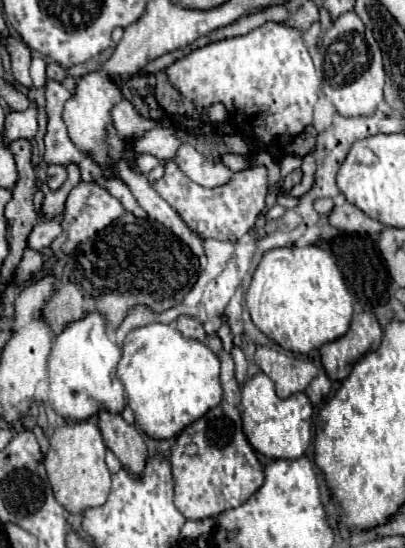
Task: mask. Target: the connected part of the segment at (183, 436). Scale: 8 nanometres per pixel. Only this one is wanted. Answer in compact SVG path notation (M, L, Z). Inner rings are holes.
M210 337L208 345L216 351L222 363L220 383L224 389L224 399L218 409L210 409L210 413L194 421L194 425L188 425L178 435L170 453L172 475L176 485L174 503L182 511L182 515L192 521L218 517L222 511L242 505L262 487L264 481L264 467L242 433L242 421L238 409L240 387L234 379L232 357L222 349L218 337Z

